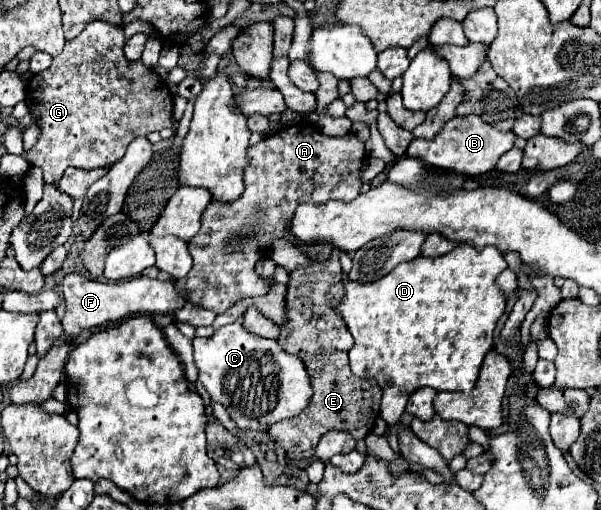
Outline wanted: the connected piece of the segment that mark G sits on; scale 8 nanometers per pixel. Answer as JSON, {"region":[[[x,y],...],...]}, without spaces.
{"region":[[[95,21],[89,23],[79,37],[65,43],[65,49],[53,59],[47,71],[31,77],[27,103],[41,125],[41,137],[31,151],[23,153],[23,157],[43,169],[45,183],[57,185],[67,167],[111,167],[125,155],[127,145],[135,137],[145,137],[151,131],[173,125],[173,97],[167,83],[161,81],[153,69],[145,67],[143,61],[127,61],[123,47],[125,35],[121,27]]]}

